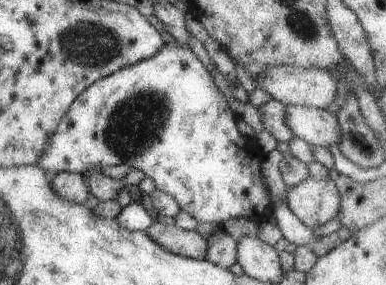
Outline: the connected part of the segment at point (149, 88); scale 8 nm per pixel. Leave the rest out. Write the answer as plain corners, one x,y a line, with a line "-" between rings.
175,40
175,43
166,43
161,51
154,57
145,59
130,67
117,70
116,73
97,81
94,85
85,89
85,91
75,99
69,111
67,111
65,116
61,119
59,126
55,129
53,136
49,138
45,150
42,152
42,155
35,165
52,178
62,172
83,175
92,168
99,169
104,166
125,164
129,166
129,168
134,167
135,169
141,170
145,173
147,178
153,179
157,189
170,194
177,201
180,209
186,211
190,216
195,218
197,222
215,222
223,225
229,220
237,220
241,219
241,217
246,217
249,220
261,223
273,215
271,197
262,177
261,164
264,158
264,152
262,149
257,148
255,142
239,133
237,123
238,116
230,109
225,95
219,91
209,71
204,67
203,63
199,61
188,45
181,46

